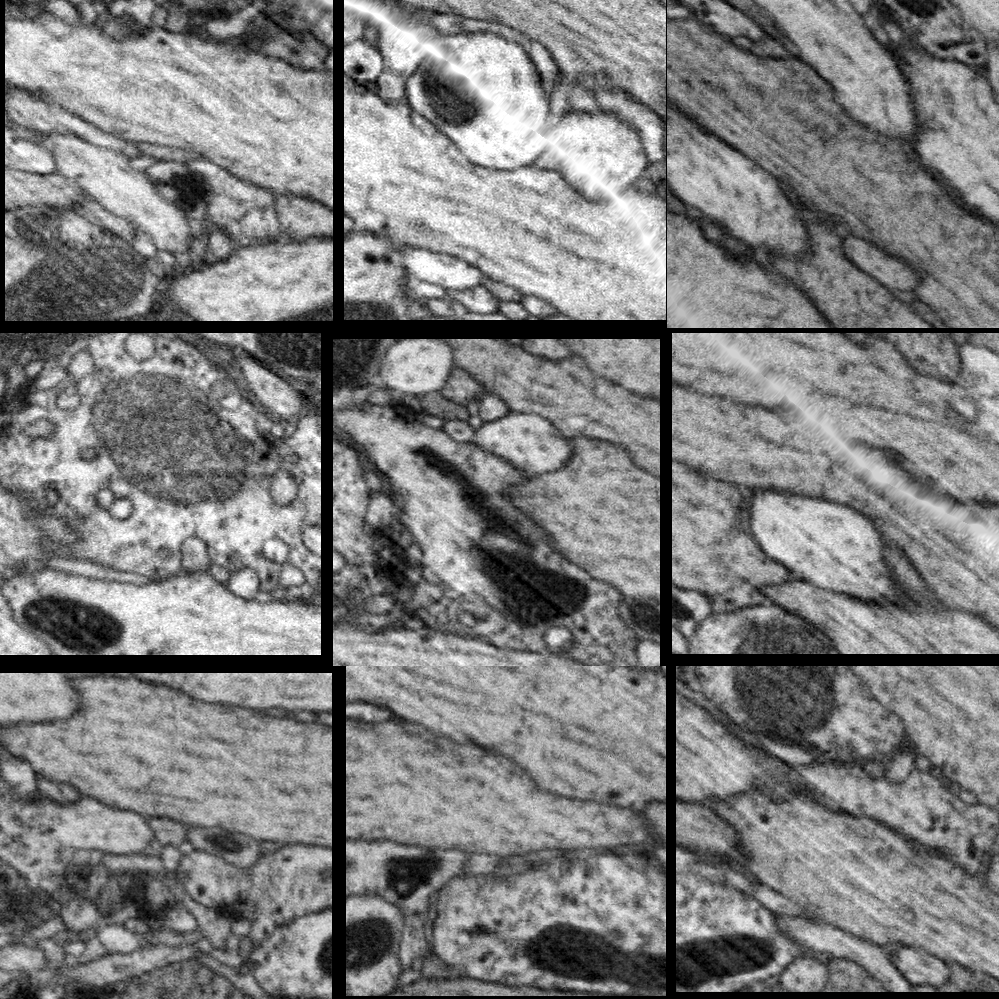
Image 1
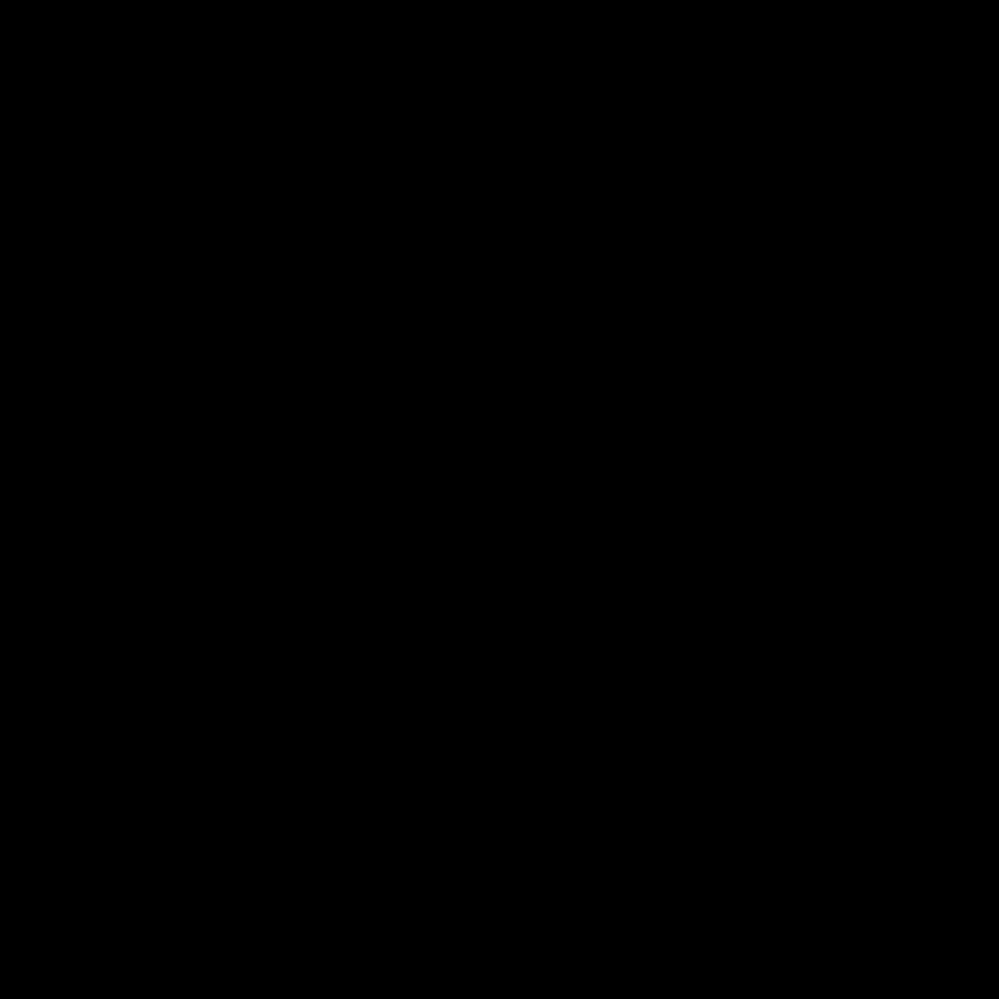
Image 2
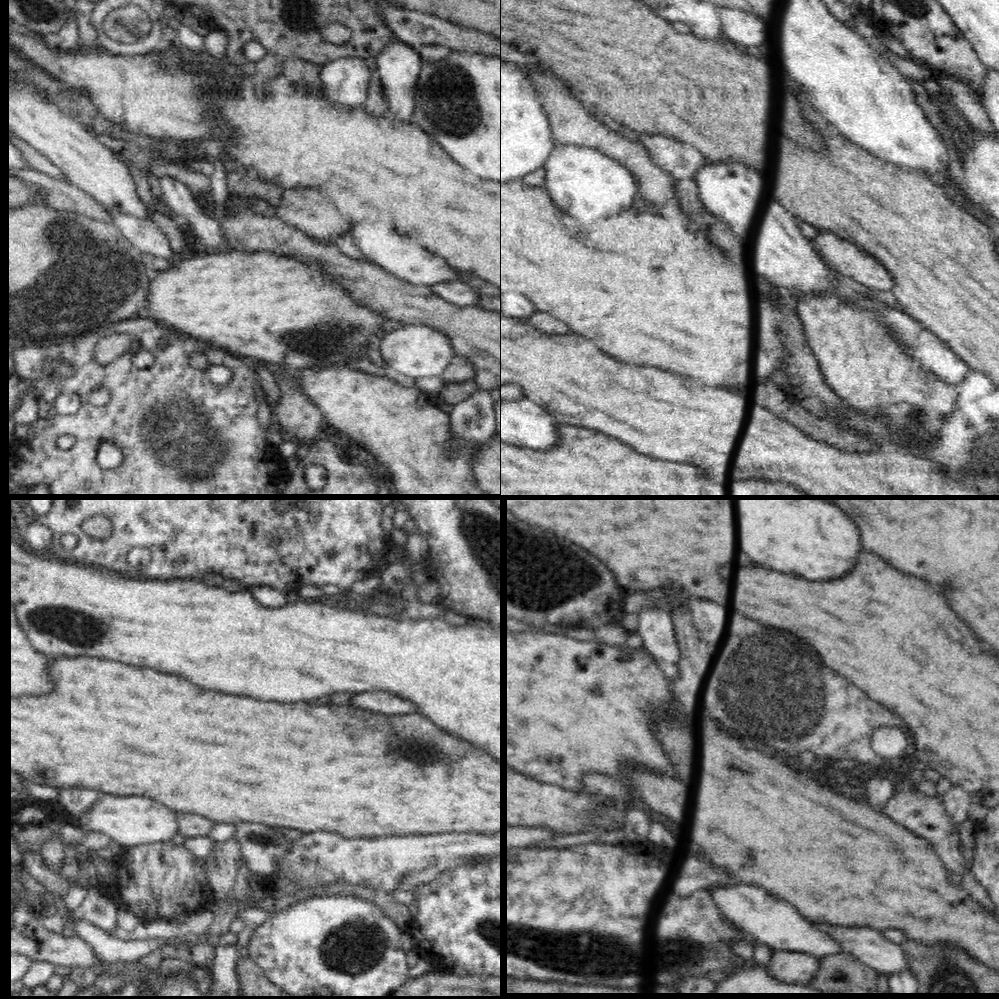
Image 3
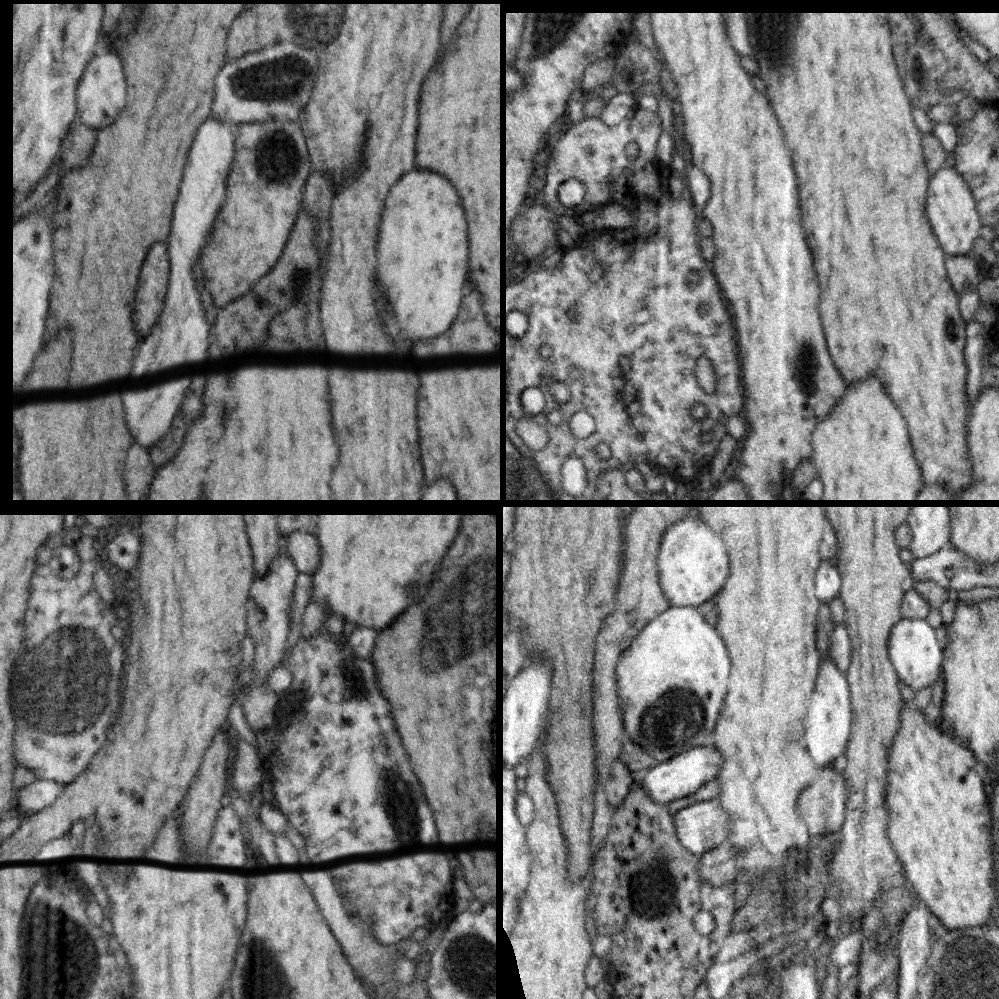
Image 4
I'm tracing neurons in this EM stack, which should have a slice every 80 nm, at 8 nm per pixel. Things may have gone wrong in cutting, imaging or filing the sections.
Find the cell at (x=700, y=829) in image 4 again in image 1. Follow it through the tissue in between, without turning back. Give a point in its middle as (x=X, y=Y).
(x=358, y=60)

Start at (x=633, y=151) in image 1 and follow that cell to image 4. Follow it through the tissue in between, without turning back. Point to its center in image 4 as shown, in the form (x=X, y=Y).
(x=693, y=563)

